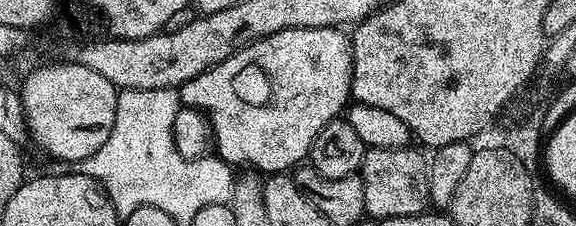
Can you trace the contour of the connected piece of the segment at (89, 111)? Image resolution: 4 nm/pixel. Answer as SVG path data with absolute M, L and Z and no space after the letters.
M57 61L57 66L40 66L24 82L24 87L19 87L20 103L24 106L24 121L27 133L42 149L48 153L47 157L69 164L83 162L110 136L116 119L117 88L106 80L106 76L98 76L98 72L90 72L77 62Z

